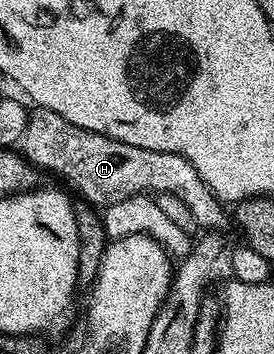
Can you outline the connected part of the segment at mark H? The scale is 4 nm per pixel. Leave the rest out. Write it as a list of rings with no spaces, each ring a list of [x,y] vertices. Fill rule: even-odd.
[[[35,107],[28,112],[21,152],[40,170],[52,169],[57,176],[64,177],[86,204],[106,207],[130,197],[172,193],[189,207],[200,230],[223,231],[227,229],[227,221],[229,225],[224,202],[215,196],[205,179],[197,175],[197,167],[193,167],[189,159],[169,151],[149,151],[145,147],[133,147],[133,143],[121,143],[104,133],[77,127],[61,119],[57,111]]]

